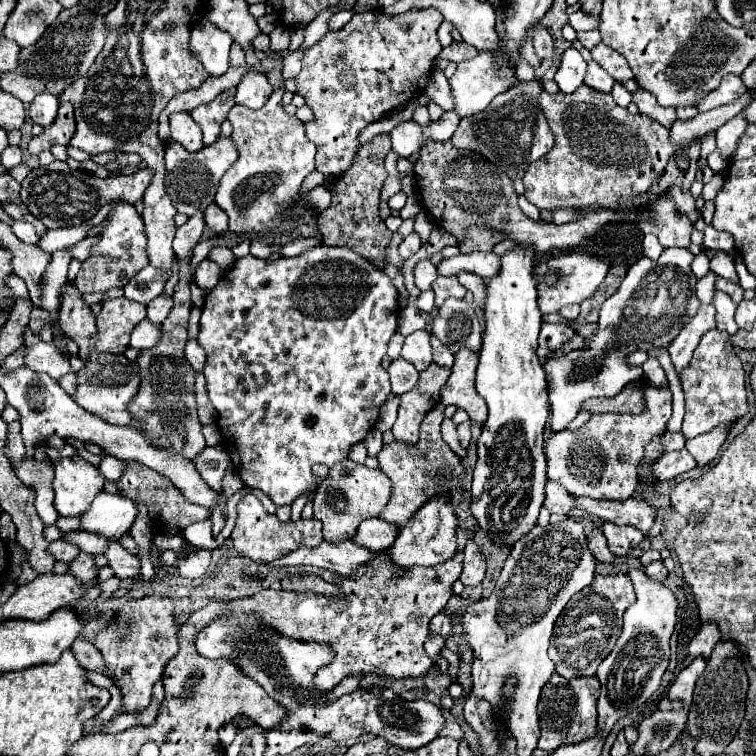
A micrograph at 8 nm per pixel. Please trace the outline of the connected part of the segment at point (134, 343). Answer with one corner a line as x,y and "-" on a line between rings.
148,319
140,321
140,325
134,327
132,339
130,339
130,347
138,349
138,351
154,347
154,325

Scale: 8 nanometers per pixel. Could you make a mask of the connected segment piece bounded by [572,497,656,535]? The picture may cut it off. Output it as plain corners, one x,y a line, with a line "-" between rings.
572,497
576,501
576,509
586,511
590,515
596,515
604,521
612,521
616,525
634,525
644,535
648,535
650,527
654,525
654,513
656,509
650,507
644,499
626,499
622,501
596,501
588,497

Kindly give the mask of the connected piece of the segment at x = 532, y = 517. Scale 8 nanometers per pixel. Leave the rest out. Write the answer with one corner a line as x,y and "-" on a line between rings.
516,245
514,249
506,251
502,257
500,257
500,271
498,275
490,277
484,281
484,287
486,287
486,297
484,297
484,321
486,321
486,327
484,327
484,335
482,335
482,349
480,349
480,363
478,363
478,369
476,369
476,391
484,397
486,405
488,405
488,419
486,423
482,425
482,435
476,443
476,451
478,451
478,463
476,463
476,469
474,469
474,483
472,483
472,503
470,503
470,511
472,515
476,517
478,525
492,537
492,541
496,545
514,545
520,537
524,537
528,533
528,529
532,529
536,525
536,519
538,519
538,513
540,513
540,507
542,507
542,501
544,501
544,483
546,483
546,457
544,457
544,439
542,439
542,433
544,433
544,423
548,419
548,383
546,383
546,373
540,365
540,359
536,357
536,339
538,339
538,333
540,333
540,325
542,325
542,313
538,309
538,291
536,291
536,283
538,283
538,277
534,273
536,269
536,257
534,253
530,253
528,249
522,249
520,245

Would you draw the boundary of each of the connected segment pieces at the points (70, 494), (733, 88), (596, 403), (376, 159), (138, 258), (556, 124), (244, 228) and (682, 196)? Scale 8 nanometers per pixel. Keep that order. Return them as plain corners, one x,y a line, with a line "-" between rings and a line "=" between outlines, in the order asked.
78,455
60,459
58,463
54,463
54,483
52,485
54,485
54,507
56,507
58,515
62,515
62,517
78,517
84,511
88,511
90,503
94,501
96,493
102,491
104,483
106,483
104,475
94,465
80,459
=
728,75
728,77
724,77
724,81
720,81
720,85
712,93
706,95
706,99
700,101
698,109
700,111
710,111
710,109
716,109
720,105
728,105
744,93
746,93
746,85
744,85
742,77
=
632,381
628,387
624,387
616,397
612,399
588,399
580,407
582,411
590,411
592,415
596,413
606,413
606,411
616,411
616,413
632,413
638,415
646,409
646,397
640,381
=
382,133
370,143
366,143
358,150
352,167
342,175
332,179
332,205
318,215
318,231
322,233
322,243
332,247
346,247
354,253
358,251
362,257
378,263
384,267
386,255
384,247
390,243
392,233
386,229
378,215
380,205
380,189
384,179
388,177
384,169
384,157
390,151
390,135
=
116,201
96,237
98,237
98,243
92,247
90,257
82,263
80,273
74,279
76,287
82,293
108,291
112,287
124,287
144,265
148,265
144,223
142,223
142,217
136,213
136,209
130,203
=
582,85
576,93
556,93
550,95
546,91
540,93
540,107
546,115
548,127
556,137
554,147
538,161
534,161
528,167
528,173
524,175
524,187
526,187
526,199
532,201
538,209
568,209
568,207
610,207
616,209
620,199
626,195
646,193
650,185
662,175
668,157
676,153
678,145
672,145
668,141
670,131
652,121
650,117
642,113
628,113
624,107
618,107
612,99
612,95
594,91
586,85
=
278,89
270,95
268,103
262,109
248,109
242,105
234,105
228,113
228,121
232,123
232,141
238,149
238,161
224,173
218,193
216,193
216,203
220,209
226,211
230,223
230,231
234,233
262,233
262,231
272,231
282,223
282,219
288,217
288,207
298,195
298,189
302,185
302,179
314,171
314,155
316,155
316,145
306,137
304,123
292,115
284,113
282,107
282,93
284,89
=
674,185
670,189
670,195
676,199
676,207
680,213
686,213
690,217
690,221
696,221
696,207
694,207
694,197
690,191
684,191
682,185

